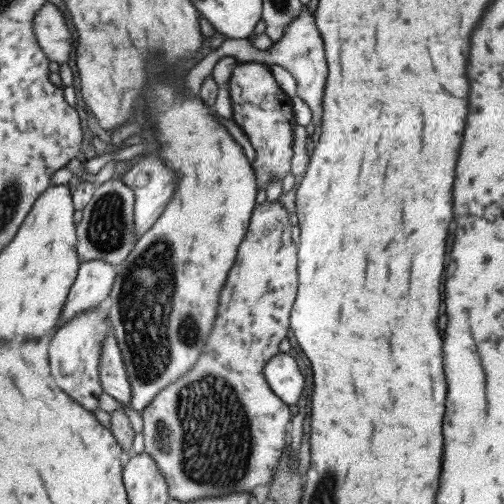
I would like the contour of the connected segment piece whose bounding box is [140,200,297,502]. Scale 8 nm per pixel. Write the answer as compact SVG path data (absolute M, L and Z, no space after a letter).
M265 200L262 204L255 206L246 234L243 236L239 247L237 247L234 266L231 266L231 270L229 270L226 280L223 282L221 290L219 290L219 306L217 306L217 312L215 312L215 326L209 332L207 344L199 352L199 358L197 358L193 370L181 374L177 382L171 382L165 388L161 388L151 399L151 402L140 412L140 417L142 418L143 450L155 462L159 473L167 483L167 494L173 500L191 502L191 500L199 500L199 498L227 496L227 494L233 494L233 492L249 492L251 494L255 486L267 486L271 482L271 474L275 474L277 458L281 456L281 450L283 450L283 446L285 446L285 442L288 440L291 412L287 409L287 405L269 389L267 381L263 378L262 368L271 356L275 356L278 353L277 347L279 343L286 338L287 329L289 328L289 313L295 300L297 286L296 246L291 240L291 226L289 224L286 210L277 201L269 203Z

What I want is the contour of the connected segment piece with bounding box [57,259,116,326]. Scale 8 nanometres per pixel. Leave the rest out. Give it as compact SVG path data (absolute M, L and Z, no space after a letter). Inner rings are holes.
M102 260L80 263L73 284L63 302L57 326L63 325L81 311L92 309L107 298L115 276L115 266Z

